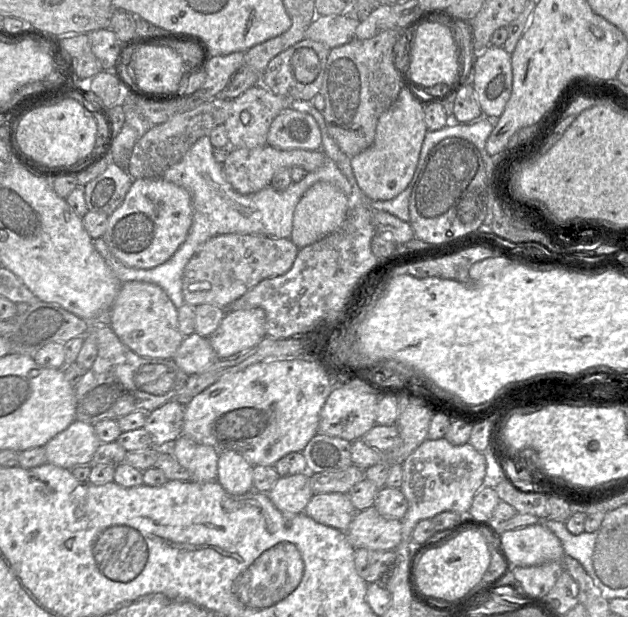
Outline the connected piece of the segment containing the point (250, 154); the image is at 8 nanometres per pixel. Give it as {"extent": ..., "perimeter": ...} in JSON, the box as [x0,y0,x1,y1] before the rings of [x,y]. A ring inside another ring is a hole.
{"extent":[222,145,325,194],"perimeter":[[[271,145],[255,148],[232,148],[222,164],[225,177],[232,187],[241,194],[252,194],[269,186],[275,173],[282,168],[301,167],[307,172],[320,168],[325,154],[319,150],[290,149],[281,150]]]}

